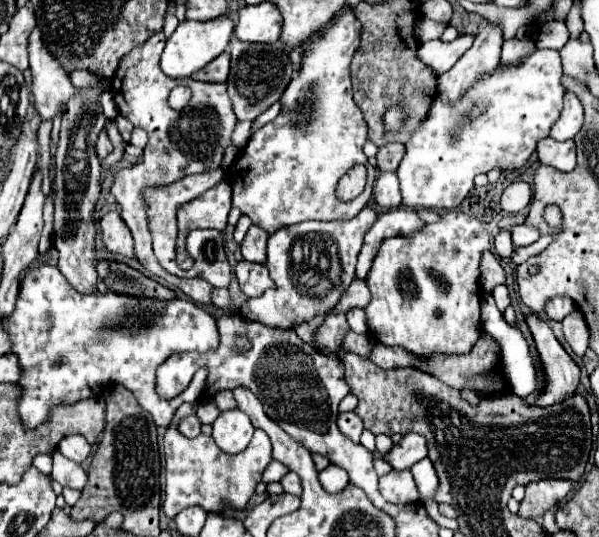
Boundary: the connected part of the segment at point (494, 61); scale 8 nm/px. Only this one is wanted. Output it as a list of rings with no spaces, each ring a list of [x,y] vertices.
[[[482,19],[474,45],[458,59],[458,63],[438,77],[438,95],[446,105],[456,105],[462,95],[482,79],[482,75],[490,75],[494,67],[500,63],[500,47],[502,47],[502,31],[492,27],[490,21]]]

